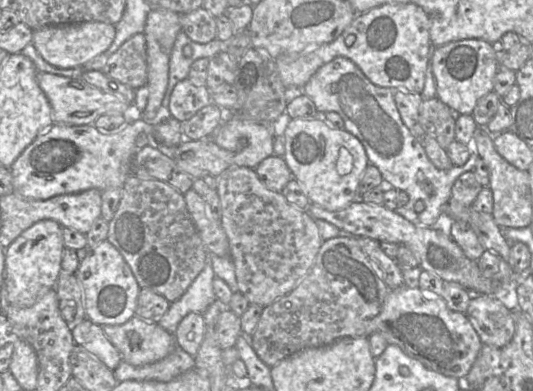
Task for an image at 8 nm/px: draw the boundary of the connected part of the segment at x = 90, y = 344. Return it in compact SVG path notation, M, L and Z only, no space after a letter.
M85 318L72 326L72 336L76 345L97 357L112 371L122 361L118 349L106 336L103 327Z

